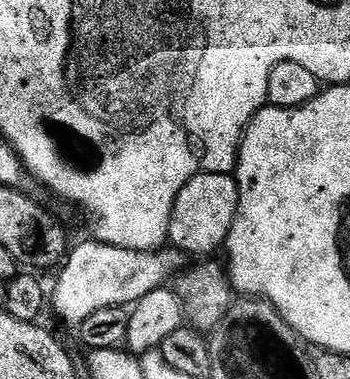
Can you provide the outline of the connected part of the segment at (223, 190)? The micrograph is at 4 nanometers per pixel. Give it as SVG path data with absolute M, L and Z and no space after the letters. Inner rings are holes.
M200 173L192 177L172 205L169 246L187 257L210 257L213 251L221 252L236 221L239 201L238 180L233 174Z

